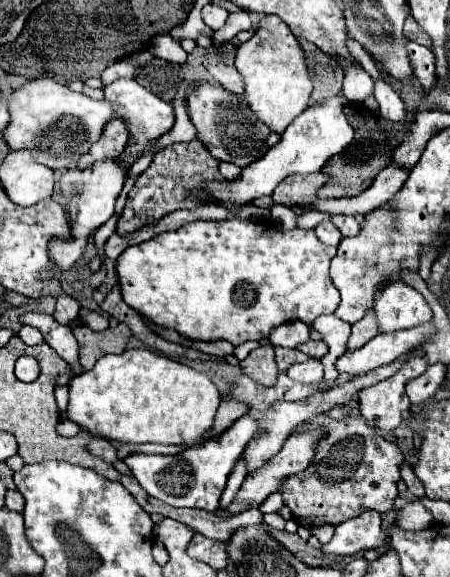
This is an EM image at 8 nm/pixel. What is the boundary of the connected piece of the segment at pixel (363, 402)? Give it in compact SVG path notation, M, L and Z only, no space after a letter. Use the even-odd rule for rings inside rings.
M412 357L400 367L396 375L376 383L374 387L362 389L358 393L360 413L368 425L382 431L394 431L400 425L402 415L410 409L410 399L404 391L404 385L410 379L420 377L426 367L428 363L424 357Z

